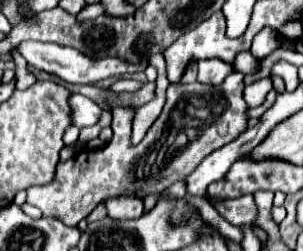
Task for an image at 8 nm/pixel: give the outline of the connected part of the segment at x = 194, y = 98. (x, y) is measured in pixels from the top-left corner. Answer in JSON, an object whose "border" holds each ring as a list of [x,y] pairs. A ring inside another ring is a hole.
{"border":[[[231,72],[221,86],[201,86],[199,82],[169,84],[167,102],[161,116],[153,122],[147,136],[135,148],[129,140],[135,110],[115,106],[111,142],[101,150],[87,148],[67,162],[61,162],[53,182],[27,188],[27,204],[37,206],[43,216],[53,216],[67,226],[77,226],[99,202],[111,196],[137,194],[139,198],[145,198],[147,194],[161,194],[173,182],[183,180],[189,170],[195,170],[207,154],[225,146],[247,130],[249,106],[243,100],[243,78],[245,74]]]}

